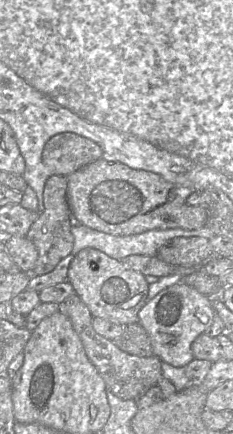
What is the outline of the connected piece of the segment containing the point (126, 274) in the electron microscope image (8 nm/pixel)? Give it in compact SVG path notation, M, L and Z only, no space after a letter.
M95 248L82 249L73 259L68 282L89 308L93 317L129 325L138 322L138 312L147 302L149 284L143 274Z

